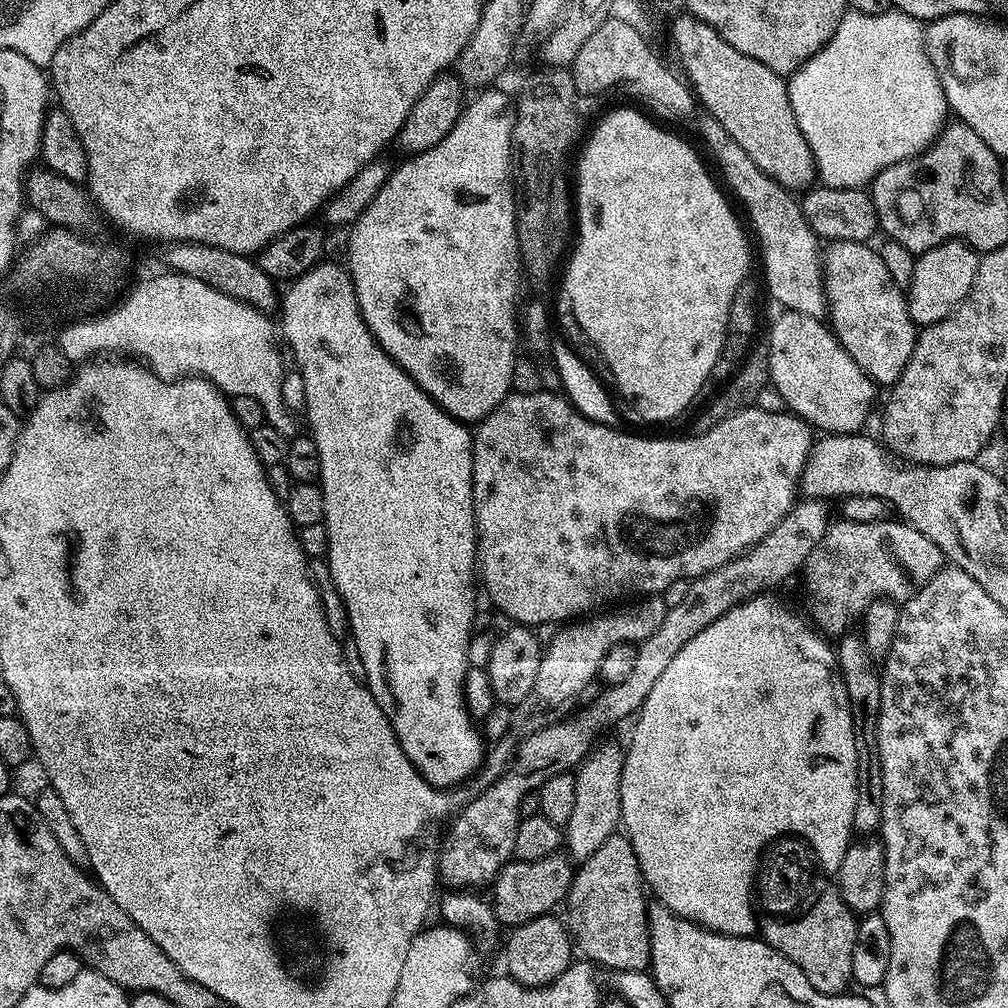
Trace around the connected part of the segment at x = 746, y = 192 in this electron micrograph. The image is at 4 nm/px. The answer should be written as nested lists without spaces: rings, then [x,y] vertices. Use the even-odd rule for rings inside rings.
[[[705,119],[700,132],[704,135],[704,144],[712,151],[716,164],[720,167],[719,179],[726,185],[733,197],[744,203],[748,211],[748,220],[760,239],[760,256],[764,259],[764,280],[772,291],[772,296],[781,305],[781,309],[823,317],[828,312],[828,295],[824,289],[824,258],[822,244],[814,230],[806,222],[800,209],[800,200],[789,189],[774,182],[750,159],[750,154],[726,134],[726,130],[717,120]]]

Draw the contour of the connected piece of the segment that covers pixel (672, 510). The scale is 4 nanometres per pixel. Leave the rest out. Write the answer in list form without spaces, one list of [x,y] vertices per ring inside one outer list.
[[[541,390],[534,394],[512,392],[486,419],[479,421],[475,425],[472,445],[472,508],[475,510],[476,538],[478,541],[478,576],[482,581],[483,591],[484,588],[488,591],[488,596],[492,599],[493,606],[498,611],[505,612],[512,619],[509,621],[515,622],[520,626],[556,623],[556,625],[559,625],[561,622],[568,622],[573,618],[583,617],[593,610],[603,609],[605,607],[603,604],[612,604],[615,600],[622,599],[623,596],[634,596],[633,598],[655,597],[657,594],[663,594],[674,582],[678,582],[679,580],[691,582],[698,576],[705,576],[707,572],[718,570],[718,566],[730,562],[735,556],[742,555],[743,552],[747,552],[748,549],[753,548],[758,542],[762,542],[762,538],[766,538],[766,534],[770,534],[770,530],[774,530],[774,526],[778,526],[778,522],[782,522],[782,518],[786,518],[786,514],[790,511],[792,505],[797,503],[800,475],[806,466],[808,455],[811,454],[814,443],[814,429],[812,425],[807,424],[799,416],[787,410],[773,410],[771,408],[760,408],[757,406],[744,408],[741,412],[735,412],[733,416],[726,418],[722,422],[718,422],[710,430],[699,434],[680,436],[677,440],[651,440],[648,436],[635,436],[632,432],[620,431],[621,429],[619,427],[602,425],[596,421],[588,420],[563,395],[558,394],[558,396],[555,396],[554,393],[547,392],[547,390]]]

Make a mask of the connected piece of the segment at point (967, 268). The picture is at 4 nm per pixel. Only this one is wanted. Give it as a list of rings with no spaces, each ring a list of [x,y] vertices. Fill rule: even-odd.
[[[947,240],[939,244],[937,248],[931,248],[928,252],[922,252],[916,256],[914,278],[908,284],[906,295],[908,298],[908,309],[912,315],[912,320],[917,326],[927,326],[934,322],[942,322],[967,298],[974,286],[974,278],[978,274],[980,257],[981,253],[962,240]]]

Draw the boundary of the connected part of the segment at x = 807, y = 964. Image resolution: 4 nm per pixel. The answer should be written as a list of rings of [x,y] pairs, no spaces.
[[[820,886],[819,892],[808,900],[805,913],[792,921],[777,921],[768,924],[762,932],[762,939],[778,954],[790,958],[802,974],[806,974],[806,982],[814,986],[822,994],[839,996],[845,991],[847,984],[853,983],[852,955],[856,941],[858,916],[846,906],[842,894],[837,887]]]

